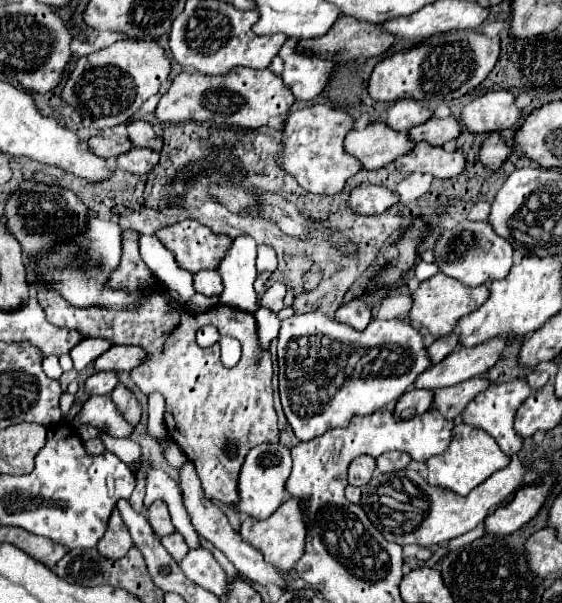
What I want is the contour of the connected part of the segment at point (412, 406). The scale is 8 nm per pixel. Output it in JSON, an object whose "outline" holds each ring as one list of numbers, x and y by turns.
{"outline":[[409,389,405,391,397,405,395,405,395,415,399,415,401,419,413,419,417,415,423,415,433,401,433,391,427,389]]}

